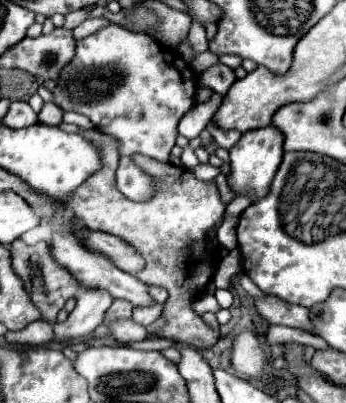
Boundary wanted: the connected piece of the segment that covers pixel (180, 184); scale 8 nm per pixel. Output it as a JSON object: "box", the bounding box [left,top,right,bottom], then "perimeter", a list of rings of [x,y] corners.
{"box":[60,124,226,348],"perimeter":[[[60,124],[60,128],[84,136],[100,150],[102,156],[102,168],[68,196],[68,208],[90,230],[102,230],[128,242],[146,262],[146,266],[136,274],[136,278],[150,286],[162,286],[170,294],[164,306],[164,318],[168,322],[158,334],[162,338],[172,338],[178,344],[190,344],[198,348],[210,348],[212,344],[216,344],[216,340],[220,338],[218,330],[210,328],[198,314],[194,314],[190,306],[196,298],[196,292],[204,290],[204,286],[214,274],[214,260],[206,250],[206,236],[216,226],[226,208],[220,200],[214,180],[200,182],[180,166],[162,164],[146,156],[136,156],[136,166],[148,176],[152,176],[156,184],[154,196],[150,200],[132,202],[116,188],[114,174],[120,160],[118,142],[97,129],[84,130],[74,124]]]}

